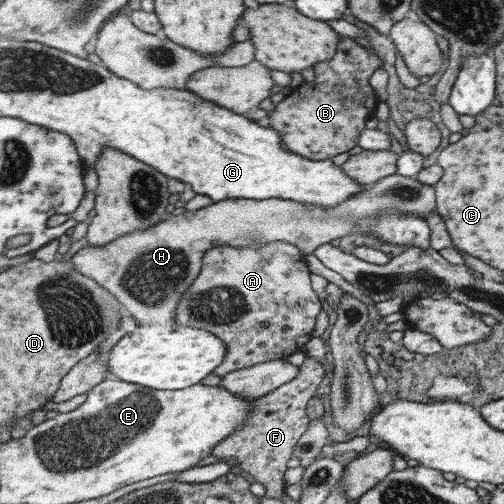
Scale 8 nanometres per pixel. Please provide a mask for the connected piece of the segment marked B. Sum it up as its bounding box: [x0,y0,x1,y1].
[265,35,381,160]

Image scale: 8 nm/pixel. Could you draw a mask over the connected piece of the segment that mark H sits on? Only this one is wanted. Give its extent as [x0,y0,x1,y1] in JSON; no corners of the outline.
[71,173,436,325]

